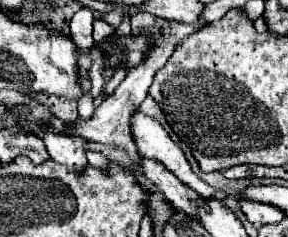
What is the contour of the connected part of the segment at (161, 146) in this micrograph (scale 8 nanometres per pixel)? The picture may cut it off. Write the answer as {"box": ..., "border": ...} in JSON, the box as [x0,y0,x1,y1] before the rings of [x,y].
{"box":[131,110,215,198],"border":[[[137,110],[131,116],[131,136],[141,158],[161,162],[171,174],[179,178],[181,184],[197,192],[201,198],[215,198],[215,188],[211,188],[191,170],[183,150],[169,138],[155,118],[149,118]]]}

